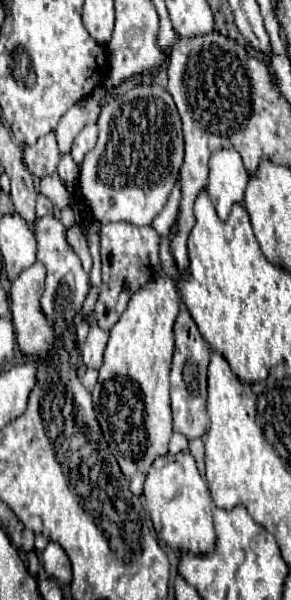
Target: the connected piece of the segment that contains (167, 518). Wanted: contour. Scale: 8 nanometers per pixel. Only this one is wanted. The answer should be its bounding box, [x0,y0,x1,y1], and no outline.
[144,452,214,554]

